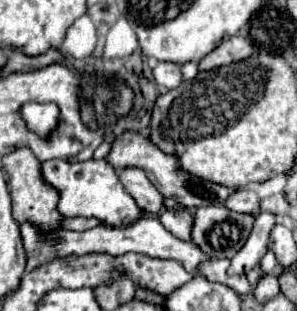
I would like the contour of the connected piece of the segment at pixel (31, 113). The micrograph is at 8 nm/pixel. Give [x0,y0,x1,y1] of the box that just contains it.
[22,103,58,137]

